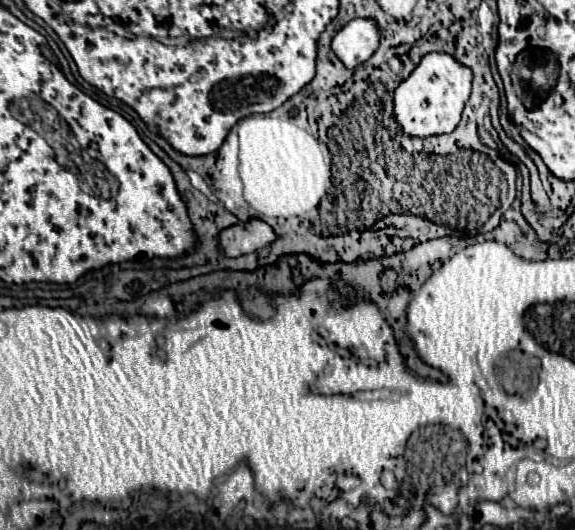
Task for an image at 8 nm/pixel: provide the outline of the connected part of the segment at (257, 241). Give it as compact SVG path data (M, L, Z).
M251 219L247 225L233 225L221 231L219 235L221 249L225 251L227 257L239 257L245 253L253 253L269 245L273 239L275 239L273 229L259 219Z

